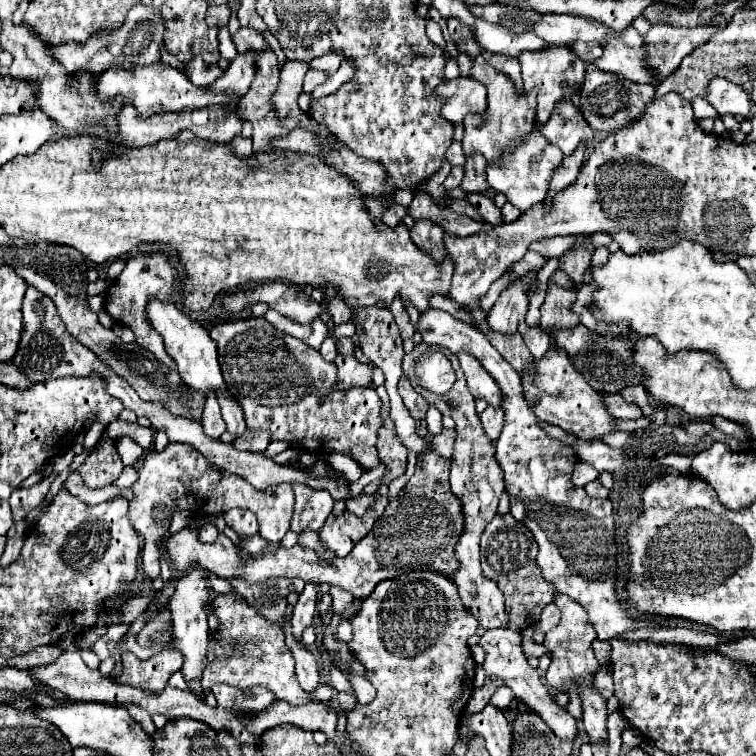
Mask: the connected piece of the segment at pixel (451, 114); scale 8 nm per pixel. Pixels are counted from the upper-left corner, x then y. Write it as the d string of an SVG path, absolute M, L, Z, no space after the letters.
M463 76L455 80L447 80L441 84L437 92L439 96L445 98L441 116L453 126L461 124L469 112L483 114L487 110L487 90L477 80Z

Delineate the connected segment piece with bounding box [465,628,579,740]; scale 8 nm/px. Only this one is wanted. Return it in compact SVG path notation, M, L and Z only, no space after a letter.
M491 630L491 634L483 634L483 638L479 638L479 646L485 650L487 658L482 664L487 672L487 678L485 678L485 684L483 688L475 690L467 708L465 708L465 714L471 714L471 712L477 712L481 710L489 698L493 696L493 692L499 688L499 686L509 686L513 690L513 694L517 698L521 698L531 710L535 710L547 724L549 728L555 732L557 738L563 738L563 740L573 740L577 736L577 720L561 706L555 704L553 696L549 694L547 686L541 682L541 676L535 668L531 668L527 664L527 658L523 656L523 648L521 648L521 634L515 632L515 630Z

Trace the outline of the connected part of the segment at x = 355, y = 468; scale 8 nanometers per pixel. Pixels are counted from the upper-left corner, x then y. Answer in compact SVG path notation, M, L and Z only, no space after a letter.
M331 454L331 456L325 456L325 460L327 460L329 464L333 464L337 470L345 472L345 476L347 476L351 482L357 482L357 480L359 480L359 476L361 476L359 464L357 464L353 458L343 456L343 454Z

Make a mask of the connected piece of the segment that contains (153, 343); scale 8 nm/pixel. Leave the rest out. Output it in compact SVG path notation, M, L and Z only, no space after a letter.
M139 254L127 260L121 276L117 280L111 282L111 288L107 288L107 296L105 296L105 312L115 320L121 322L123 326L131 328L135 334L135 342L149 350L161 364L165 364L169 370L175 370L175 362L171 360L171 356L165 352L163 348L163 338L151 330L151 326L147 324L147 316L143 316L143 306L147 306L149 298L159 298L159 300L175 300L175 274L177 274L177 266L173 260L169 260L163 254Z

